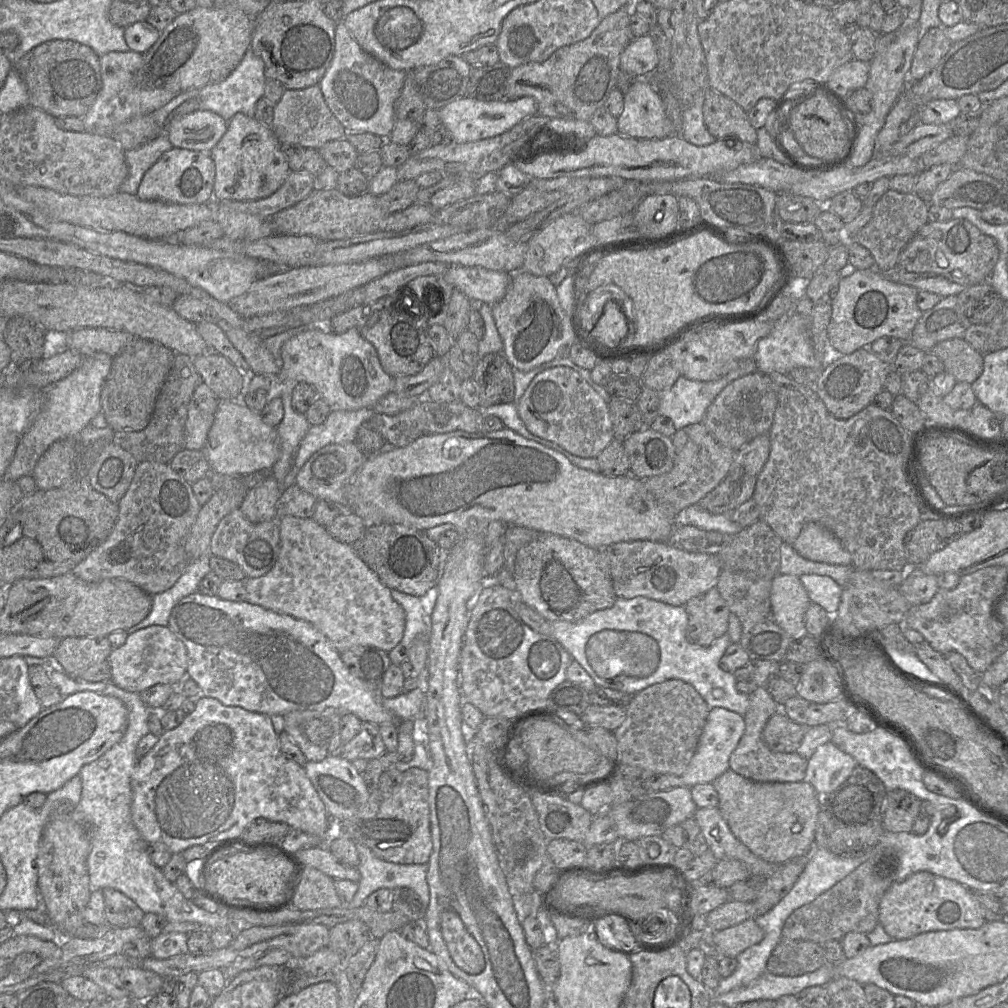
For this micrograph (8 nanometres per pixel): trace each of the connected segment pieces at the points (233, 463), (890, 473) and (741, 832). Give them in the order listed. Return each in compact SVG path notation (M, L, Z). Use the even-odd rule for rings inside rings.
M219 400L214 422L202 449L212 472L229 476L243 476L257 472L271 472L280 455L277 429L266 424L261 414L238 400Z
M770 373L768 375L775 386L777 406L769 431L769 457L757 477L753 494L753 498L759 506L760 520L764 521L784 543L789 545L792 545L797 539L805 524L816 523L829 530L839 539L843 547L851 554L852 566L855 570L901 570L907 572L911 567L908 567L904 549L904 537L908 531L921 521L921 509L924 510L918 497L913 477L915 438L911 436L911 432L902 427L890 410L883 410L874 404L866 406L850 418L837 419L827 410L825 404L818 396L815 386L808 387L797 383L787 374Z
M728 769L717 777L712 785L719 797L717 808L730 830L757 857L774 865L780 865L810 853L814 847L817 818L822 809L822 797L808 782L755 782Z

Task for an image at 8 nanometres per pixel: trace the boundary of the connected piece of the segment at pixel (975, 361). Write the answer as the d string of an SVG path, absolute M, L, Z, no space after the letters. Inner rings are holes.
M963 338L941 341L927 353L938 357L944 370L957 382L973 383L983 371L983 354L975 350Z

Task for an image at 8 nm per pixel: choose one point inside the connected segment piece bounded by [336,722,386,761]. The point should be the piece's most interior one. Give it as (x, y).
(367, 744)

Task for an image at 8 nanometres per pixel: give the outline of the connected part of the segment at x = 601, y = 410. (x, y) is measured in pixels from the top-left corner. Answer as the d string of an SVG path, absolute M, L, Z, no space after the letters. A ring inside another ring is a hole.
M569 367L549 368L535 376L519 400L518 414L530 433L582 458L596 458L614 439L608 404Z

